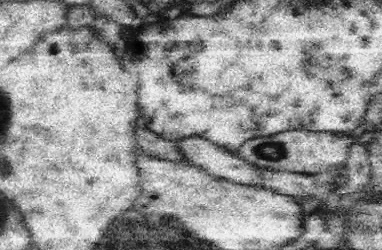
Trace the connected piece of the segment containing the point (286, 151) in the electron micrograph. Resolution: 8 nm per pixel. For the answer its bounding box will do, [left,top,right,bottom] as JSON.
[232,131,354,174]

